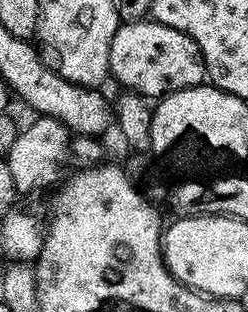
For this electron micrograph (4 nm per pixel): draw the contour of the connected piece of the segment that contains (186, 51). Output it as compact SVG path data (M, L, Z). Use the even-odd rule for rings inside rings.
M139 20L122 22L115 32L110 73L113 81L118 81L127 91L158 100L175 90L203 85L206 63L202 60L197 44L184 32L153 20Z

